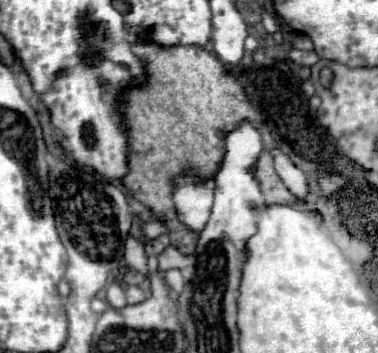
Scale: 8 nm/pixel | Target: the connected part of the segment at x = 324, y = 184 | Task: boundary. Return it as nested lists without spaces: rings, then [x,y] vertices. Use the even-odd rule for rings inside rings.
[[[323,175],[319,177],[319,187],[323,195],[331,195],[335,191],[339,191],[345,185],[345,179],[339,175]]]

